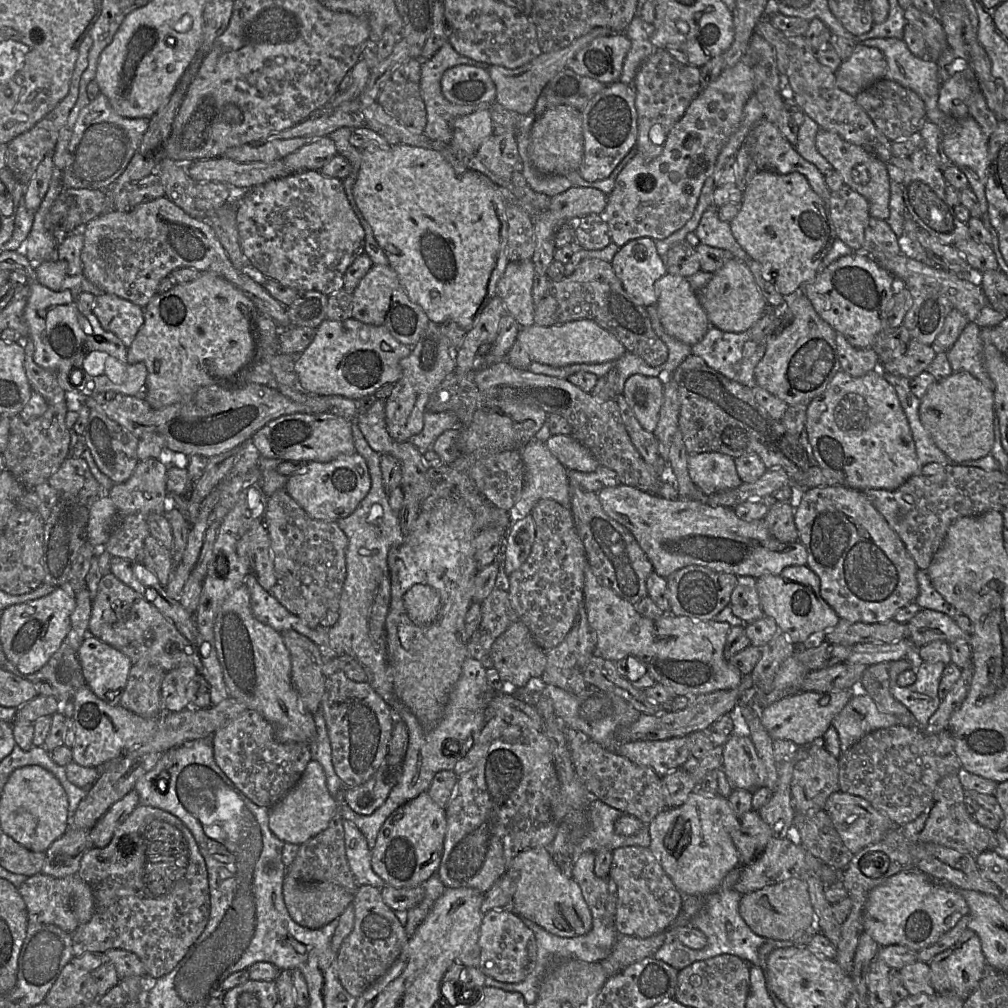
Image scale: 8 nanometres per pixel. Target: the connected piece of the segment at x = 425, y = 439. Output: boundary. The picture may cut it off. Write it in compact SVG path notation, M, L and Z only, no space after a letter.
M425 411L421 432L411 437L409 441L421 452L432 450L432 445L443 432L458 425L458 419L452 412L433 413Z

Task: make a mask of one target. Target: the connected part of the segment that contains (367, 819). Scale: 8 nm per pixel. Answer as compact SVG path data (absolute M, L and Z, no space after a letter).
M467 657L462 665L462 672L461 672L461 675L458 679L458 681L456 682L456 684L454 685L450 695L449 695L449 698L448 698L448 701L445 705L445 708L444 708L444 713L443 713L443 717L442 719L439 721L439 723L437 724L437 726L435 728L433 728L432 730L425 730L420 722L418 721L417 717L413 714L412 716L409 715L408 712L406 712L405 710L394 710L394 715L396 717L396 719L400 719L402 721L404 721L407 725L407 728L408 728L408 746L407 746L407 752L406 752L406 755L405 755L405 758L403 760L403 763L402 763L402 773L401 773L401 776L399 778L399 781L397 782L397 784L392 788L392 790L390 791L387 799L385 800L385 802L378 808L374 811L374 813L372 813L371 815L361 815L361 814L358 814L356 812L354 812L350 807L349 805L344 802L342 807L341 807L341 816L343 817L343 820L349 820L350 822L352 822L362 833L363 835L365 836L366 840L367 840L367 843L368 843L368 846L369 848L372 850L376 844L376 840L377 840L377 836L378 836L378 833L381 829L381 827L383 826L384 822L387 820L387 818L397 809L399 808L400 806L402 806L403 804L407 803L408 801L416 798L418 795L420 795L421 793L423 792L426 792L428 791L430 785L431 785L431 782L434 778L434 776L440 772L440 771L443 771L443 770L453 770L453 768L455 767L455 764L457 763L457 761L463 756L466 754L466 752L469 750L469 748L472 746L472 744L474 743L474 740L478 737L481 729L483 728L485 722L486 722L486 717L488 716L488 704L489 702L491 701L494 693L496 692L505 692L504 690L502 691L495 691L492 686L489 684L488 680L487 680L487 677L486 677L486 670L485 668L481 665L480 661L477 660L477 659L474 659L474 658L471 658L471 657Z

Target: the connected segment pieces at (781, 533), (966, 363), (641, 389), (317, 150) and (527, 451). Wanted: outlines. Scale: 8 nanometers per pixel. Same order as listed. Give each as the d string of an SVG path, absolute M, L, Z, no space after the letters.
M775 502L764 517L764 522L773 537L783 543L799 541L794 520L795 508L791 503Z
M970 322L954 345L945 353L954 372L970 373L994 393L995 383L984 365L984 343L980 336L980 330L980 326Z
M631 375L625 382L624 398L640 425L653 432L659 420L664 384L658 377Z
M325 136L302 146L281 160L292 174L305 170L320 170L336 155L338 154L334 141Z
M533 438L519 450L519 453L524 463L524 483L519 499L509 510L510 515L518 519L527 516L540 499L554 500L570 510L571 498L567 468L549 451L545 443Z

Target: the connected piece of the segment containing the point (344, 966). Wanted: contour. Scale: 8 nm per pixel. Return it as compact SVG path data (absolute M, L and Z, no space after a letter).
M359 886L352 905L354 926L337 952L337 976L343 988L357 999L394 964L409 937L394 911L384 903L380 889Z

